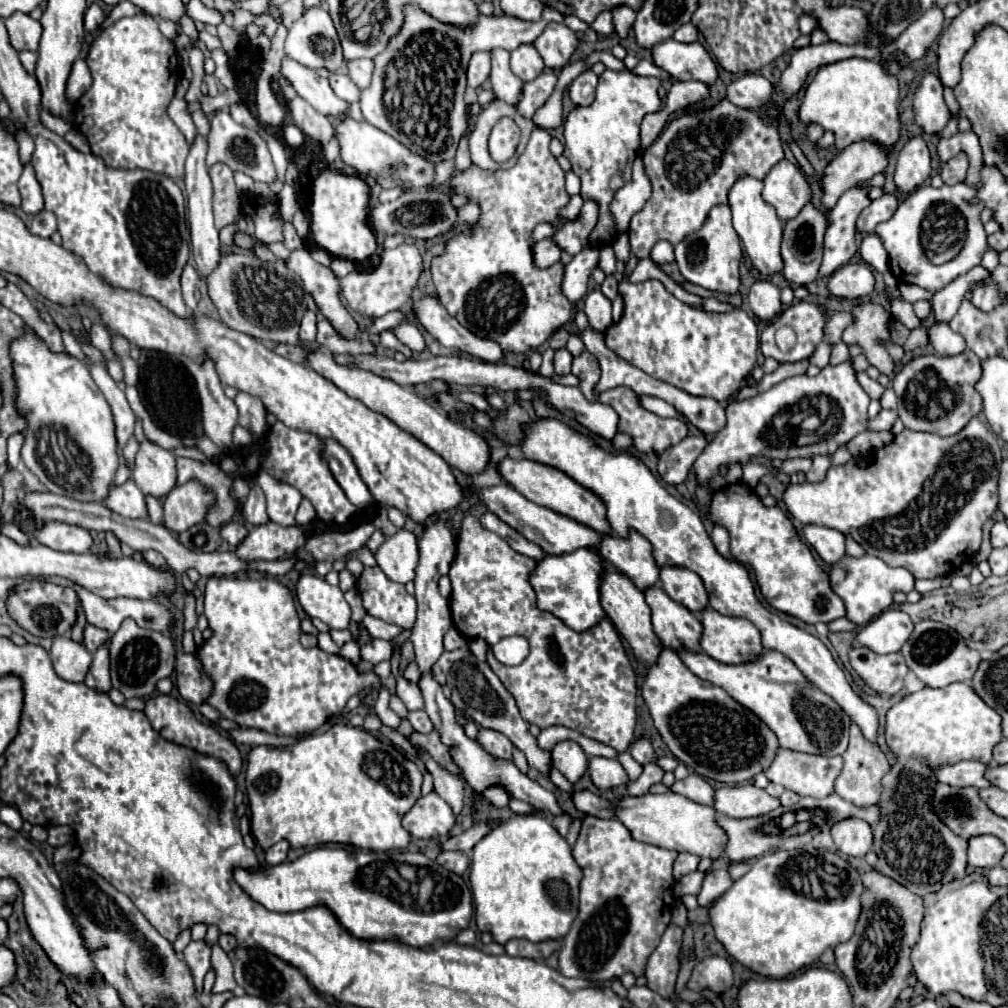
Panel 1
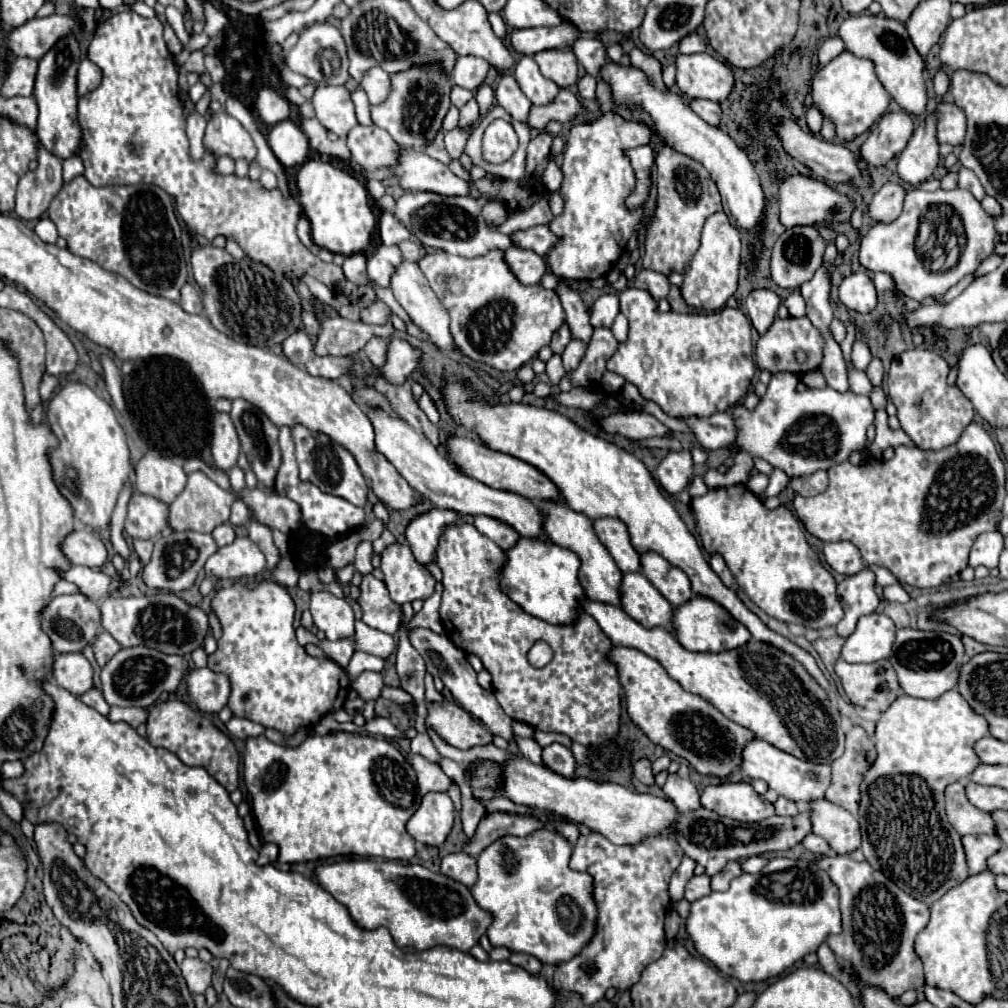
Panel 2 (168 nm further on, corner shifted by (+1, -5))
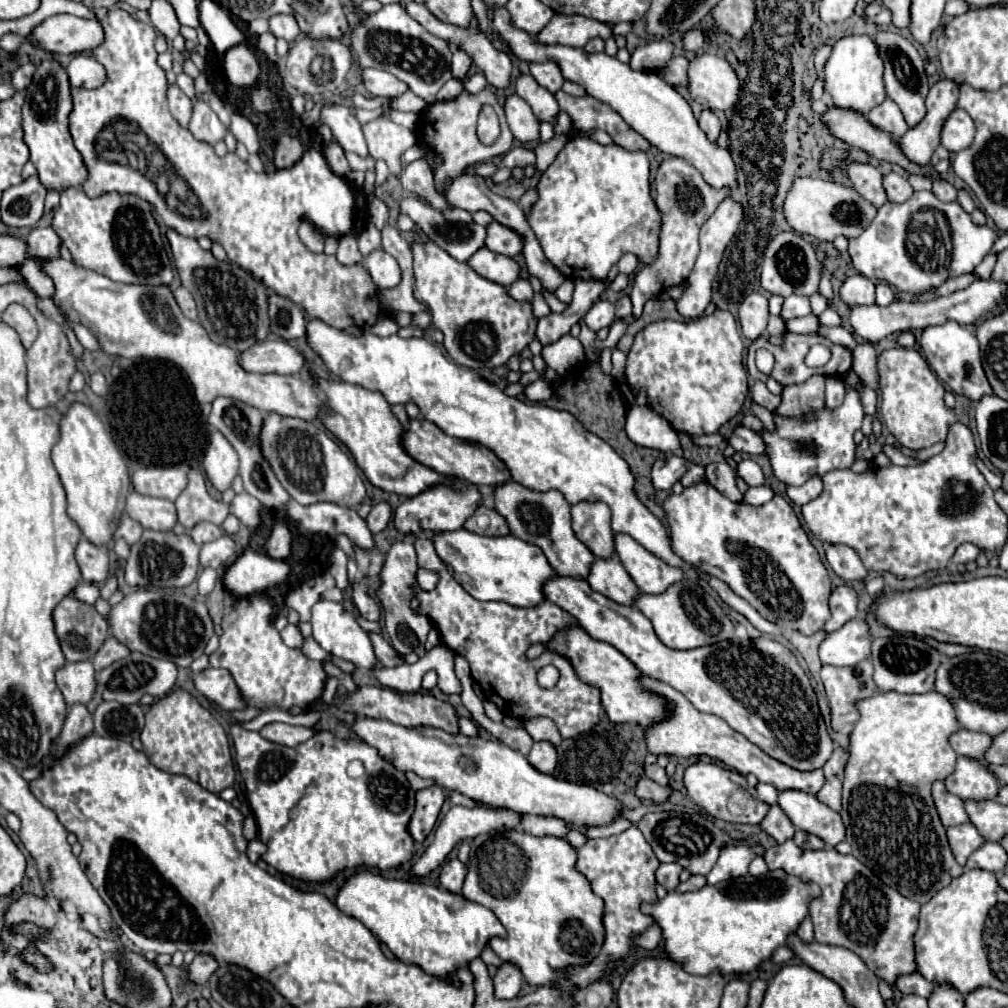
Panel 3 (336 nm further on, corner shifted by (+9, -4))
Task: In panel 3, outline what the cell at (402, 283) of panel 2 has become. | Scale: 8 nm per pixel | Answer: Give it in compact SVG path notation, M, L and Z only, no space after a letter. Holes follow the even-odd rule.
M383 250L371 254L371 258L363 258L363 266L369 270L377 288L395 288L401 282L401 268L397 260Z

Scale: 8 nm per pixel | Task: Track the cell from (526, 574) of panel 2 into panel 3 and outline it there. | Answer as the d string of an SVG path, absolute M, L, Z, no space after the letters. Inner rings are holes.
M461 528L437 534L435 548L439 558L451 568L455 580L477 600L497 600L515 608L533 608L545 600L543 586L555 576L555 570L543 550L513 534L489 538Z

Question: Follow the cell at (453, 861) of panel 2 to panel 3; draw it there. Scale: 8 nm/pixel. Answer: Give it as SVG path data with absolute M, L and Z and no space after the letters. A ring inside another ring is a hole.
M453 858L453 860L447 860L447 862L441 866L439 882L441 882L441 886L443 886L445 890L451 890L451 892L459 894L461 888L463 888L465 874L467 874L465 864L459 862L459 858Z

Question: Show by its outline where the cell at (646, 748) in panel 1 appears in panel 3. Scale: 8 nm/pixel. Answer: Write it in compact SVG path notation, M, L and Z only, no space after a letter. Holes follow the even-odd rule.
M639 778L635 784L635 794L641 800L653 800L653 802L665 802L669 796L669 788L667 786L659 786L657 782L651 782L649 778Z

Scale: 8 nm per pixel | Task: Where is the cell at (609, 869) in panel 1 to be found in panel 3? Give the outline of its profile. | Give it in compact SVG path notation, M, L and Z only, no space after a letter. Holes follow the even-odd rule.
M631 826L629 830L621 832L619 836L587 840L581 848L577 848L577 864L575 868L587 876L591 888L597 896L605 902L603 912L603 926L605 926L605 942L597 958L583 966L569 966L563 970L563 980L555 986L559 988L585 988L597 980L603 980L613 974L635 950L635 938L641 936L651 924L653 916L643 914L639 908L643 902L655 904L655 870L659 868L659 860L655 858L651 846L643 838L641 830Z

